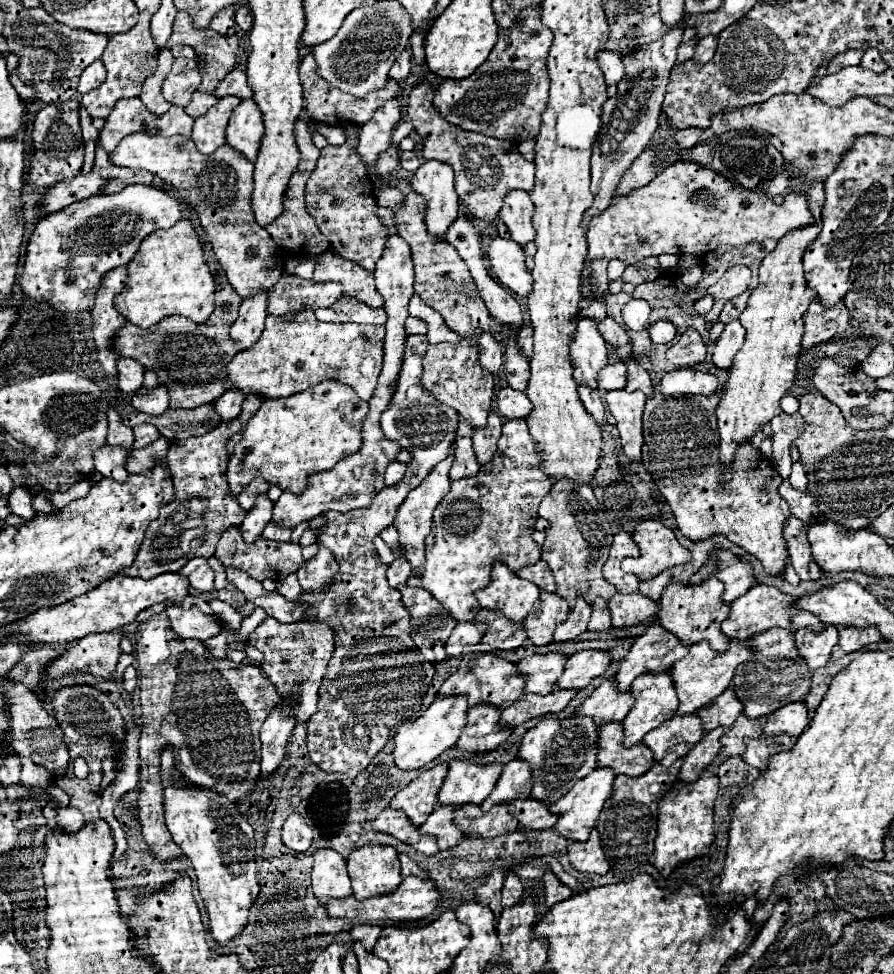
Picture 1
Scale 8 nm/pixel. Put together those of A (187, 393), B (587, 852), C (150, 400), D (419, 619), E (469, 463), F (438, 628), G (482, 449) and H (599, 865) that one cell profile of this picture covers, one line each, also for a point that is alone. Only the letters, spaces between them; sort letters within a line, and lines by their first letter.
A
B H
C
D F
E
G

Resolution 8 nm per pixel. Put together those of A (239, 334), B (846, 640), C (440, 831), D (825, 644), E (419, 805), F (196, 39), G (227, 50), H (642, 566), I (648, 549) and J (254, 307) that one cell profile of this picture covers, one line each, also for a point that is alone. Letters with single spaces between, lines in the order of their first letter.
A J
B
C
D
E
F G
H I

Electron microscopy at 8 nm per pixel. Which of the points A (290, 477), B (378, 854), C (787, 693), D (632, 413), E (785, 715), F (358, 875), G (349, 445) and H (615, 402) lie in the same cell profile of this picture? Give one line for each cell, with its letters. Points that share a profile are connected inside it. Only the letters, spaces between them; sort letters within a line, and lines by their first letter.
A G
B F
C
D H
E

